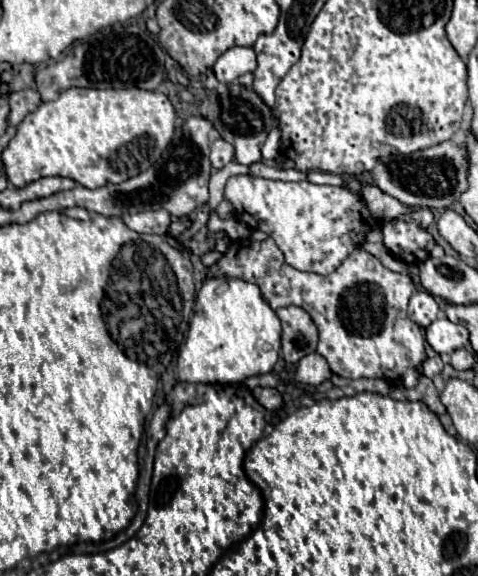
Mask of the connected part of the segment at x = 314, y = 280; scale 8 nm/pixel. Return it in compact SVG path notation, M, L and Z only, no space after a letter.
M270 237L262 243L240 239L230 243L222 259L210 267L210 273L256 283L272 309L286 305L302 307L318 325L318 353L338 377L386 379L394 387L398 387L398 381L404 387L418 383L420 365L428 355L420 327L406 313L414 281L408 273L386 269L378 257L362 247L356 247L330 275L318 275L290 267Z

